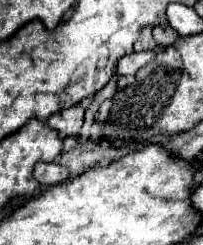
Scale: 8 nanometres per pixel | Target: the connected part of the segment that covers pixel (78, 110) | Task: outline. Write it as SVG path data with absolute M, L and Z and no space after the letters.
M75 104L71 108L65 108L65 110L59 110L59 112L51 114L47 118L47 124L51 128L59 130L61 138L65 138L69 134L77 136L79 130L81 130L81 126L83 126L83 112L85 112L85 108L81 104Z

